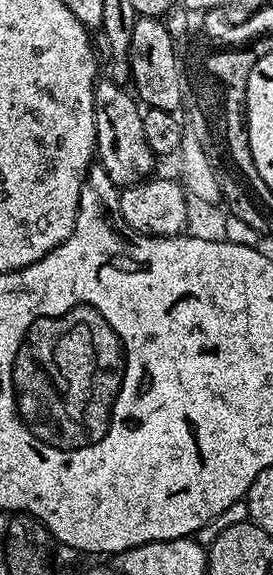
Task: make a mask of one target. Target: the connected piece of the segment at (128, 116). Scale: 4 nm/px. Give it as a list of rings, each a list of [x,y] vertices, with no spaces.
[[[103,78],[95,86],[95,151],[98,163],[102,166],[109,178],[120,189],[142,185],[155,168],[157,157],[151,152],[149,142],[145,138],[145,126],[143,125],[144,113],[138,99],[124,85],[114,84],[109,78]]]

